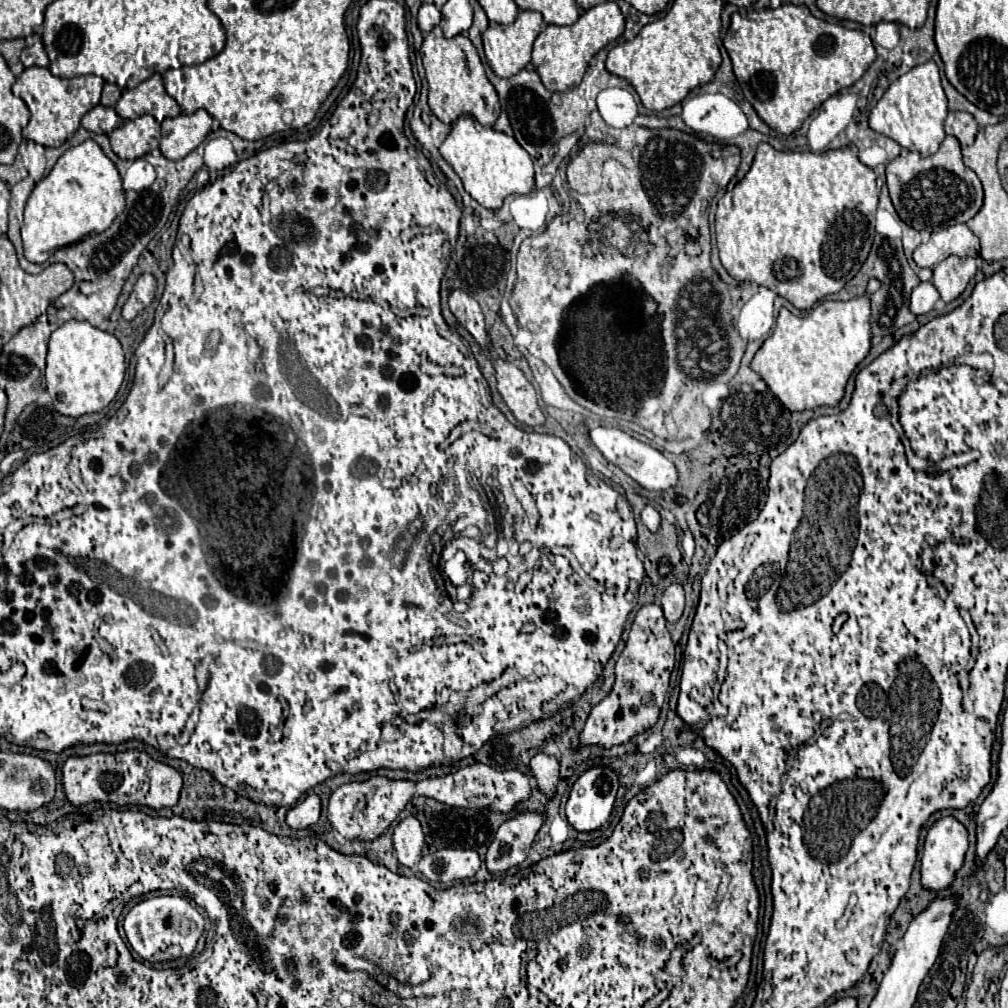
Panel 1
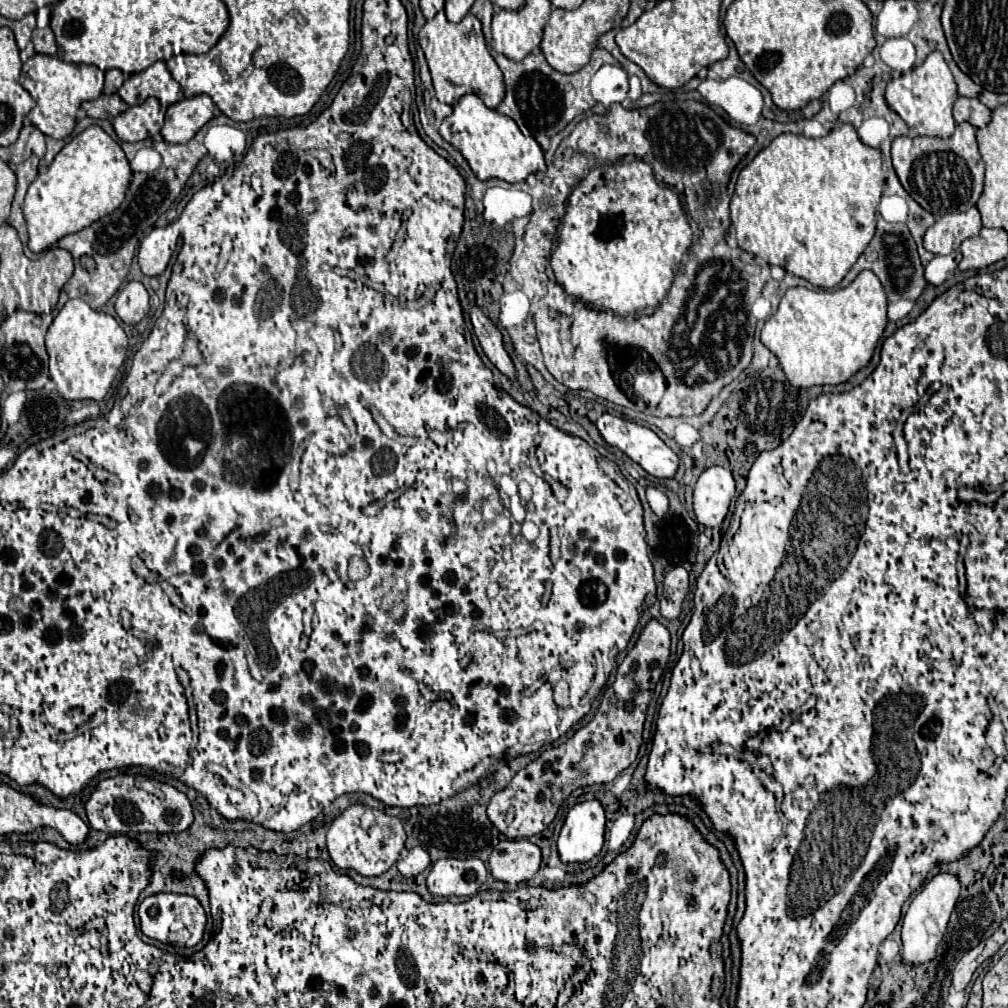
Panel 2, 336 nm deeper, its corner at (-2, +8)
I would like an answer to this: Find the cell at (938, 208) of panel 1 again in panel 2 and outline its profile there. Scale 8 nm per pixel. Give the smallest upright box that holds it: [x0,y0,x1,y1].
[892,122,984,218]

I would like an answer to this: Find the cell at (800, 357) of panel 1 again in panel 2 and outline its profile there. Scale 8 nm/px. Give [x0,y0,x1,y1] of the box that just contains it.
[762,270,888,386]

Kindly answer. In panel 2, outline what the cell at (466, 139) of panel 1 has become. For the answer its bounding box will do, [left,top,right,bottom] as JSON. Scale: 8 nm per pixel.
[440,94,544,184]

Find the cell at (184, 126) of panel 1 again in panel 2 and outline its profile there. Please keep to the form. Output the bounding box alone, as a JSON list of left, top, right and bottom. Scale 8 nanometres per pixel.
[162,94,214,144]

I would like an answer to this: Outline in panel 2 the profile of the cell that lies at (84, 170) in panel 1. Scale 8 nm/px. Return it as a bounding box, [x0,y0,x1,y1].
[22,126,132,254]

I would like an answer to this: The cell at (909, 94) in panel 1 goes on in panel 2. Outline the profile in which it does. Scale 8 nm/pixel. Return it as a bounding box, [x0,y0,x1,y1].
[886,50,958,138]

